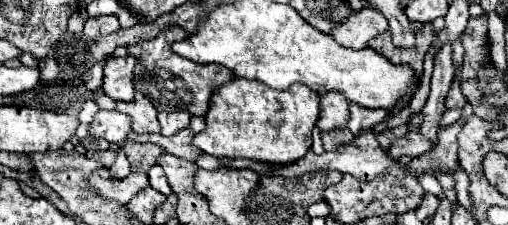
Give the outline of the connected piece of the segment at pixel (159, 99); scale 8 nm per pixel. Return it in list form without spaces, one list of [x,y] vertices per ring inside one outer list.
[[[172,26],[158,34],[158,38],[140,42],[136,46],[128,48],[128,54],[138,58],[138,64],[134,68],[134,80],[136,90],[146,94],[154,108],[158,112],[170,112],[170,110],[186,110],[192,116],[204,116],[208,112],[210,96],[222,86],[234,80],[236,76],[226,70],[224,66],[206,66],[206,64],[194,64],[176,52],[172,52],[172,40],[184,40],[188,38],[188,32],[180,26]]]

